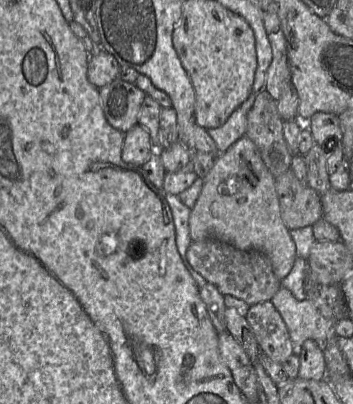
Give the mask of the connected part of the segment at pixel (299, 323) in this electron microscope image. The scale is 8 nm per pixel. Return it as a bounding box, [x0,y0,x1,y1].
[271,286,335,356]

